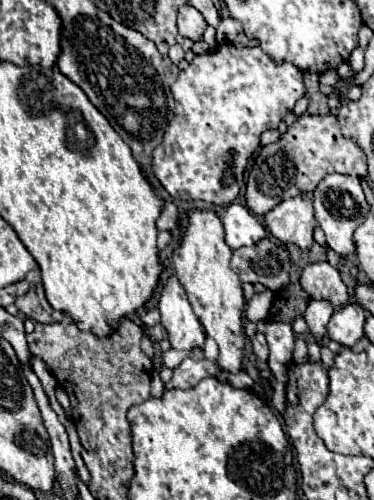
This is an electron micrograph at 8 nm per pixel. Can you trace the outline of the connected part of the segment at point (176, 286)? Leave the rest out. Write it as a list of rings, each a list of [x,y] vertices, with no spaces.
[[[171,276],[163,288],[163,294],[159,300],[159,312],[161,312],[161,324],[165,326],[173,348],[179,348],[179,350],[203,348],[205,332],[197,316],[193,314],[191,304],[177,276]]]

